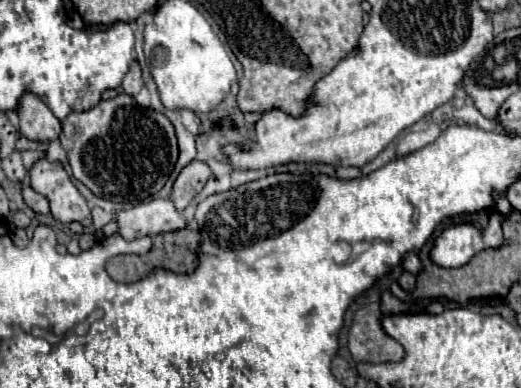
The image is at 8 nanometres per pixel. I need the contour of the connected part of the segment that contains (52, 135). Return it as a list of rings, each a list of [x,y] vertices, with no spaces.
[[[26,92],[16,108],[20,120],[20,134],[36,140],[36,142],[50,142],[56,140],[62,132],[60,120],[52,114],[52,110],[32,92]]]

